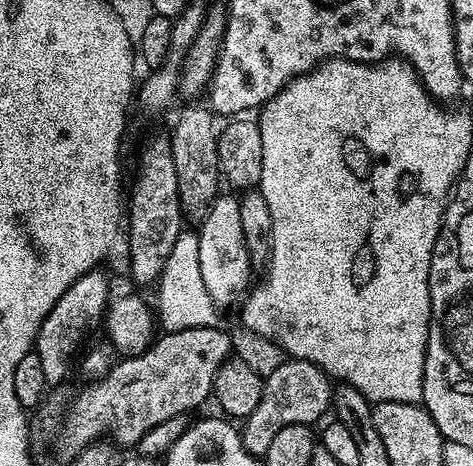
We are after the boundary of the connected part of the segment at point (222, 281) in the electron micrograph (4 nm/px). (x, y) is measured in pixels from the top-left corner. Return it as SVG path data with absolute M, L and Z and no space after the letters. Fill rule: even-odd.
M226 194L212 200L197 230L197 261L201 281L205 281L205 289L209 289L209 297L219 309L231 307L235 302L236 306L248 294L253 283L251 255L245 249L245 233L241 230L241 205L234 194Z

